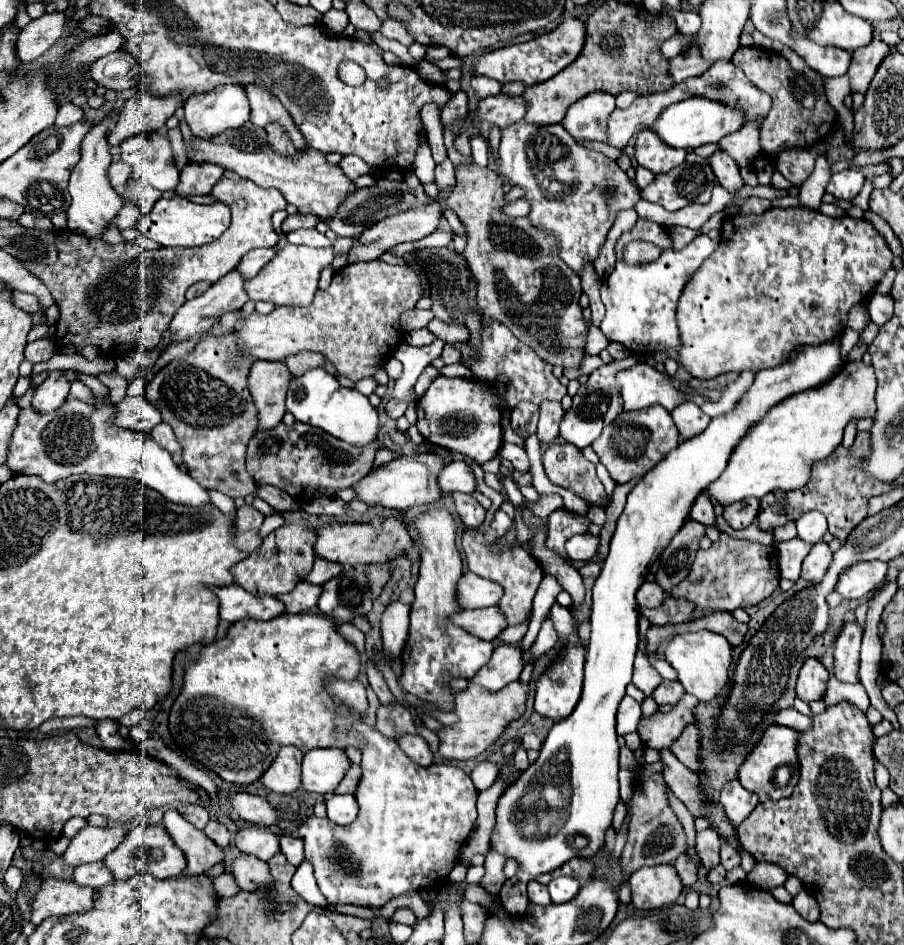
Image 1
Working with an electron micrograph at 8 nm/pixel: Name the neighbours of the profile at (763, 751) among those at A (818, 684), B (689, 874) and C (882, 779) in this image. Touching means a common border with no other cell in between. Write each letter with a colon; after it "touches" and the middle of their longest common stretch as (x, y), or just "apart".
A: apart
B: apart
C: apart

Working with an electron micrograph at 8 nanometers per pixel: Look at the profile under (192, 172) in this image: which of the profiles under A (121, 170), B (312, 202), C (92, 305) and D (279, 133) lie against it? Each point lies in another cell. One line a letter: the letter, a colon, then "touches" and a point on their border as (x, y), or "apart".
A: apart
B: touches (207, 160)
C: touches (216, 182)
D: apart

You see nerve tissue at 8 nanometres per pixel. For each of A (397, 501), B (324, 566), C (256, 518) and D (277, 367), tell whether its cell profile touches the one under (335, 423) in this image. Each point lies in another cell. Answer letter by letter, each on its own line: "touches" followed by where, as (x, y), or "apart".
A: apart
B: apart
C: apart
D: touches (286, 394)

